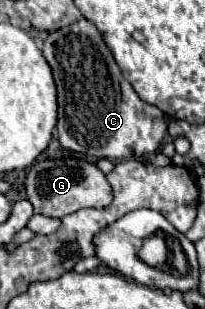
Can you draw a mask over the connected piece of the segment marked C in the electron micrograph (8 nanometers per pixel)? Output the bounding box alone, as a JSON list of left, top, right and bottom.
[42,19,168,159]

